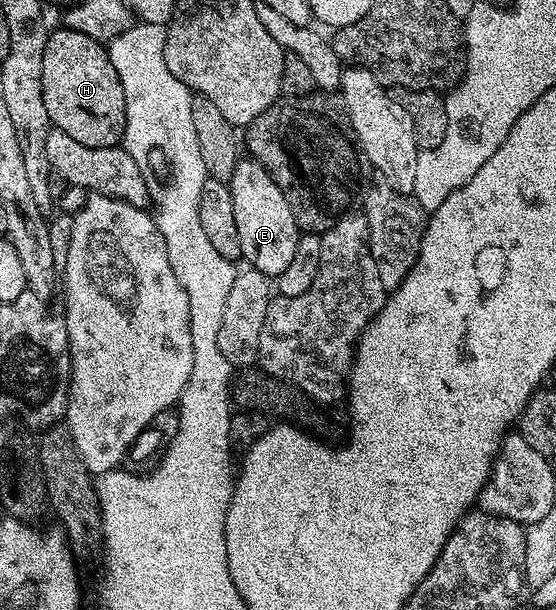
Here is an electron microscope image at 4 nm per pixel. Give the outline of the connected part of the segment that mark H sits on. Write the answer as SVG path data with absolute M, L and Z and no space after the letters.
M61 26L53 30L46 41L46 53L42 53L42 101L46 101L46 113L49 124L55 130L67 133L69 137L74 137L74 141L82 141L82 145L91 147L118 147L124 142L124 130L126 129L126 97L122 93L122 81L118 81L118 73L108 56L107 46L99 43L84 33L74 32L70 28Z

